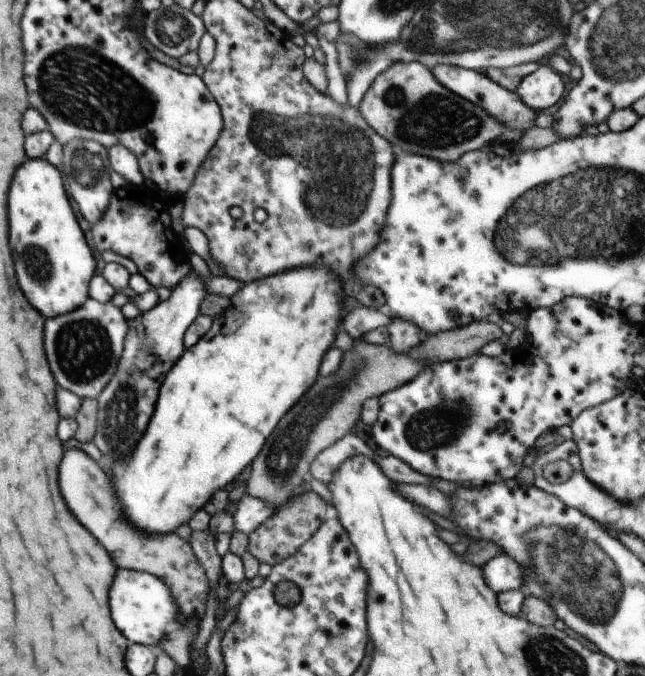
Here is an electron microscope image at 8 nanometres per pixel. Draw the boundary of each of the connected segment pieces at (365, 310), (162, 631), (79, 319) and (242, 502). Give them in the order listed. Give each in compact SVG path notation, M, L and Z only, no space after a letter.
M358 306L348 312L348 316L342 318L344 330L353 340L360 340L370 330L374 330L378 326L387 327L390 323L391 317L365 306Z
M134 569L122 570L116 574L116 586L112 586L112 618L116 618L116 626L128 634L130 643L140 643L141 645L154 646L166 637L166 634L177 625L180 620L180 612L175 606L174 595L171 594L170 588L161 578L144 571Z
M90 297L84 305L79 306L78 309L73 310L71 313L63 314L60 318L50 318L48 320L48 358L52 358L52 370L56 370L56 382L60 382L62 388L79 395L81 399L97 399L103 390L107 388L107 384L114 378L119 368L119 362L122 358L124 344L128 334L128 319L122 315L121 307L117 307L112 301L103 303Z
M248 493L243 494L237 501L236 514L233 516L234 533L238 531L249 535L261 524L264 524L277 510L278 508L265 500L260 500Z

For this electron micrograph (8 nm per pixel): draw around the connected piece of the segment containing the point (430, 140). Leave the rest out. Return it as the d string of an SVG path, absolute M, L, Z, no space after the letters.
M418 61L390 65L390 68L374 79L358 107L366 122L380 136L391 142L397 151L414 152L414 154L436 158L439 161L456 162L466 152L478 150L506 132L506 127L499 120L483 108L470 104L468 100L460 98L449 88L440 84L432 71Z

